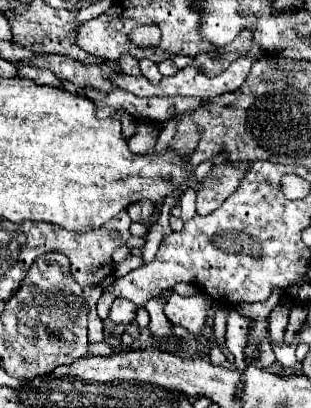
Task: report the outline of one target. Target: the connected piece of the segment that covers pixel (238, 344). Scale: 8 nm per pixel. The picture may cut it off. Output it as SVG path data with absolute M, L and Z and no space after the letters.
M235 308L227 314L227 348L235 356L235 370L243 372L247 364L243 362L243 348L247 346L247 334L251 328L251 318L243 318Z

